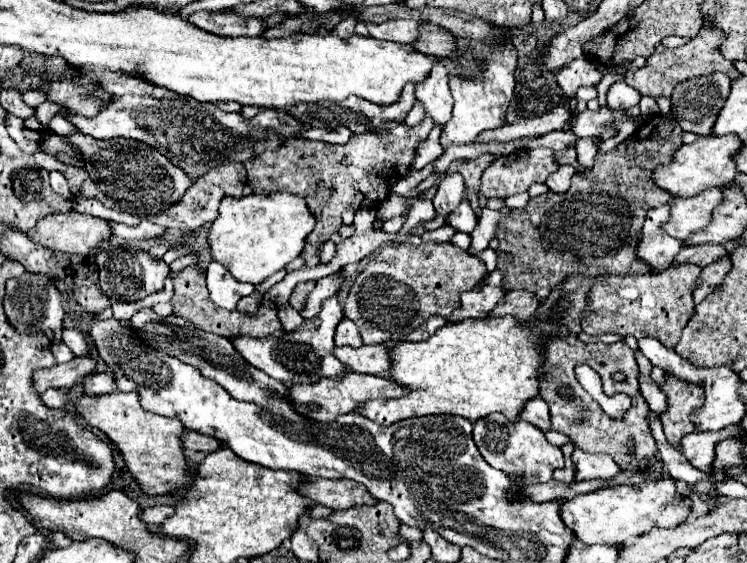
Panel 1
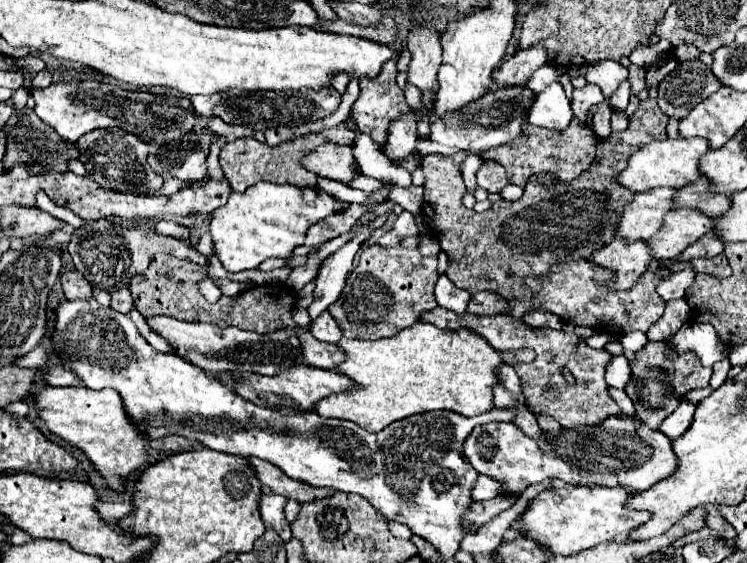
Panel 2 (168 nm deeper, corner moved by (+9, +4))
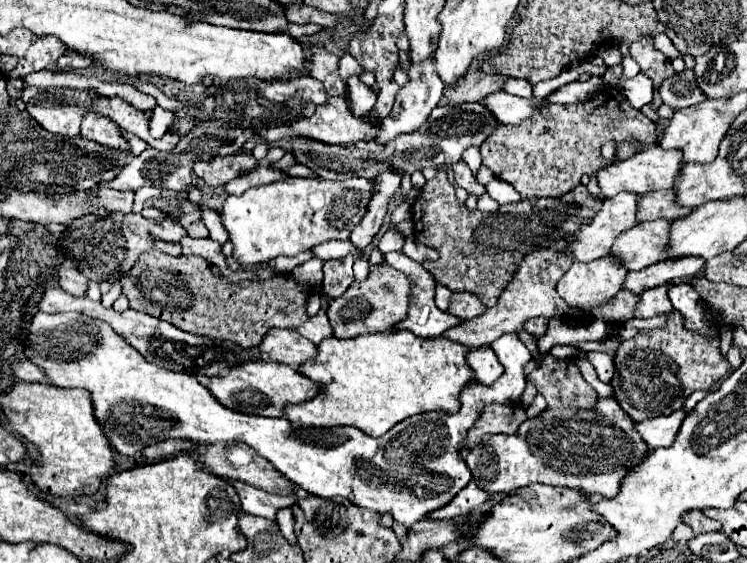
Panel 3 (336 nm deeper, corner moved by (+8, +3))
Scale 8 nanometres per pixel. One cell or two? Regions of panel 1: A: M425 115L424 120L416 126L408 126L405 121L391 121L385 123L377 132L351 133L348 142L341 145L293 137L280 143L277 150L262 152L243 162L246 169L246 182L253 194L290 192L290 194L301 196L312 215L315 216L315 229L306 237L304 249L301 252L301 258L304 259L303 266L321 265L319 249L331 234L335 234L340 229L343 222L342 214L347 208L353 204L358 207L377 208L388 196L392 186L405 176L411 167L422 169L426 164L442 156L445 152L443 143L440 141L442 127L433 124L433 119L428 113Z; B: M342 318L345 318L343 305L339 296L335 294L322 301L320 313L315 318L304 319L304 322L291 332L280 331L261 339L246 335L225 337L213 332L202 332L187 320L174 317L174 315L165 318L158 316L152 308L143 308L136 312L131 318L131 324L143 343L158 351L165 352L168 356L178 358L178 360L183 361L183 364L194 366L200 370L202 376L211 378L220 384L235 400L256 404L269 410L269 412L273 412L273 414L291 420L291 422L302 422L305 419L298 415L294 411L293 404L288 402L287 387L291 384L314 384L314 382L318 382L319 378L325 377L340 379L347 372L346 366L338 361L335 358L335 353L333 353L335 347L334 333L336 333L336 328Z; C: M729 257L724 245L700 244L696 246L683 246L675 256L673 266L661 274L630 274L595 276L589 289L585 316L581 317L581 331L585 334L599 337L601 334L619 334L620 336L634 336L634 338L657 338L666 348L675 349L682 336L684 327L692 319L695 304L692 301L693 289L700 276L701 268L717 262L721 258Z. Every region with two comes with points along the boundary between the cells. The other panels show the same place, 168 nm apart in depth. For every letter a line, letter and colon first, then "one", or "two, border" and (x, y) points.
A: two, border (435, 125), (418, 145), (414, 159), (410, 164), (411, 166)
B: two, border (229, 337), (231, 346), (245, 361), (287, 386)
C: two, border (673, 265), (675, 263), (689, 262), (700, 269)

